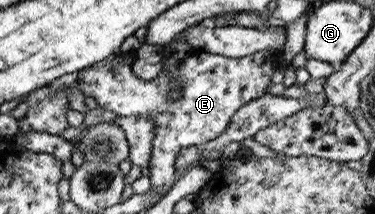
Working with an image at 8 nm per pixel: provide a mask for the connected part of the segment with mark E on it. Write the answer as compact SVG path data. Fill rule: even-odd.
M264 50L241 58L203 53L196 55L196 59L185 59L177 69L184 82L184 93L174 103L168 101L169 71L165 63L156 79L144 81L132 71L137 60L135 52L119 58L108 56L97 64L81 69L76 85L84 91L84 96L92 97L106 111L124 117L145 115L153 119L155 128L151 141L149 178L151 189L159 189L173 183L175 157L181 149L190 145L202 147L216 139L226 129L230 118L238 109L268 94L266 89L278 67L278 57L276 51Z

